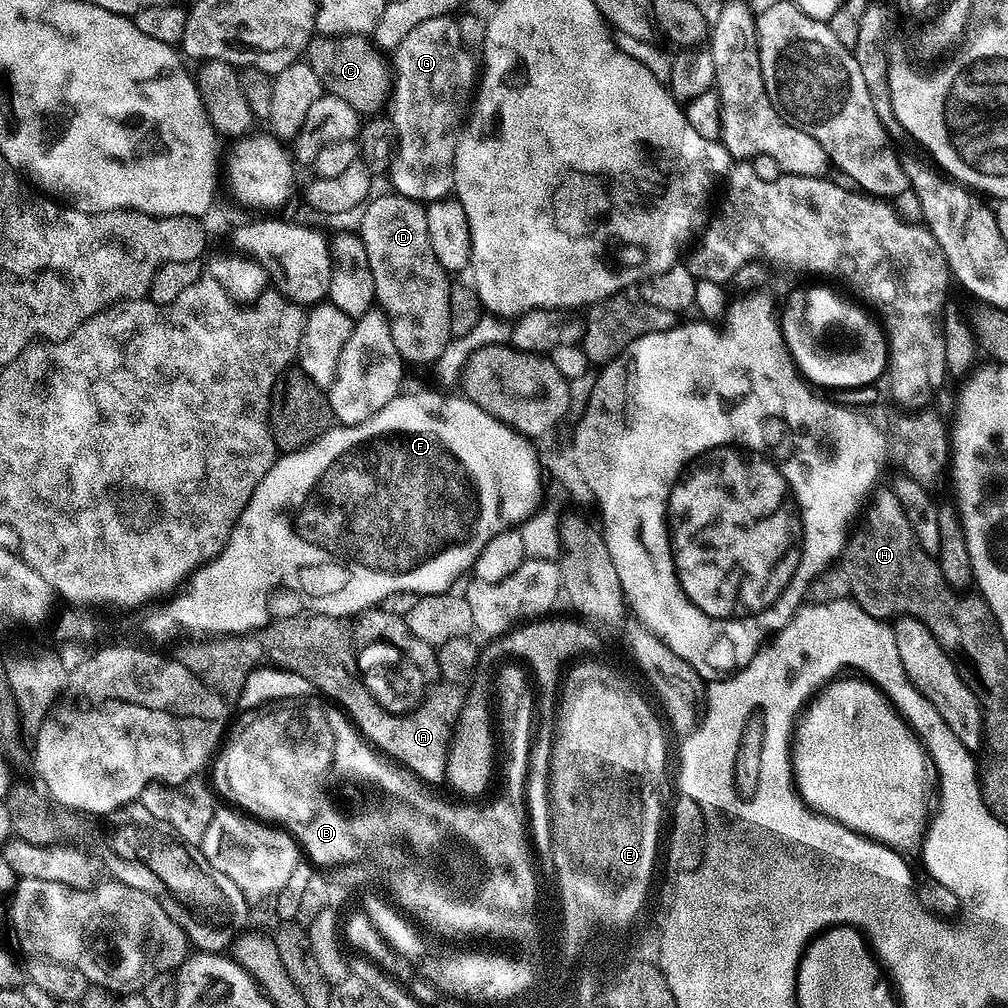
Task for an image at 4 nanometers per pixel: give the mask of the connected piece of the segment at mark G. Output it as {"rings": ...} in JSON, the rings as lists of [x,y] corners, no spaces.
{"rings":[[[449,15],[420,21],[391,53],[390,95],[386,100],[386,113],[392,123],[394,151],[386,168],[386,176],[392,179],[391,191],[395,195],[425,206],[443,202],[453,195],[456,187],[456,147],[478,87],[478,60],[472,57],[472,52],[473,49],[462,40],[457,21]]]}

